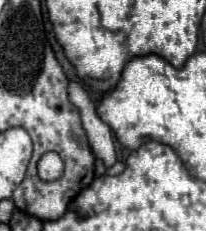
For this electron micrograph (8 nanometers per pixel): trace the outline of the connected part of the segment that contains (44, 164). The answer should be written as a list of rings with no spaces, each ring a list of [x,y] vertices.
[[[49,152],[49,154],[45,154],[41,160],[39,160],[39,164],[37,164],[37,168],[39,168],[39,178],[41,180],[57,180],[61,174],[63,174],[63,162],[61,162],[61,158],[55,154],[55,152]]]

